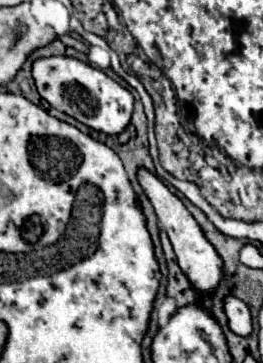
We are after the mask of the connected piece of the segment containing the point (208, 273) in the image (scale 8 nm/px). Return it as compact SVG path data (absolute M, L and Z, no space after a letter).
M141 166L137 170L137 180L139 180L141 188L145 190L147 198L151 200L157 220L161 222L161 226L165 228L165 232L173 244L173 250L177 254L177 262L179 262L181 270L187 274L187 278L193 282L193 286L197 286L197 290L205 290L207 294L209 294L209 290L215 290L217 282L221 280L221 258L213 250L213 246L207 242L207 238L203 236L195 218L189 214L189 210L183 206L183 202L173 192L169 192L169 188L157 176L153 176L147 168Z

